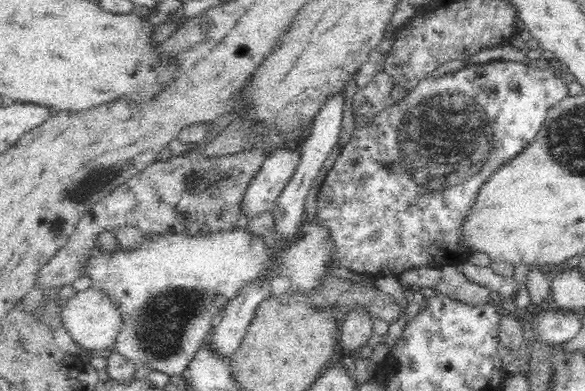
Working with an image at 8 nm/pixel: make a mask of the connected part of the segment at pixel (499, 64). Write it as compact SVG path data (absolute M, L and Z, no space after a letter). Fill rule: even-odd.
M493 60L484 64L468 64L457 72L449 72L441 76L434 75L422 79L405 97L389 107L382 109L366 126L357 126L349 142L342 147L333 168L327 173L317 195L315 225L325 229L333 241L333 259L338 267L353 272L367 273L372 277L399 275L407 269L418 267L444 268L460 266L467 263L473 251L466 244L463 225L467 223L470 209L477 203L481 187L507 162L521 155L524 149L536 138L537 132L544 124L548 111L568 96L568 85L563 83L550 69L540 70L531 67L528 62L511 60Z

